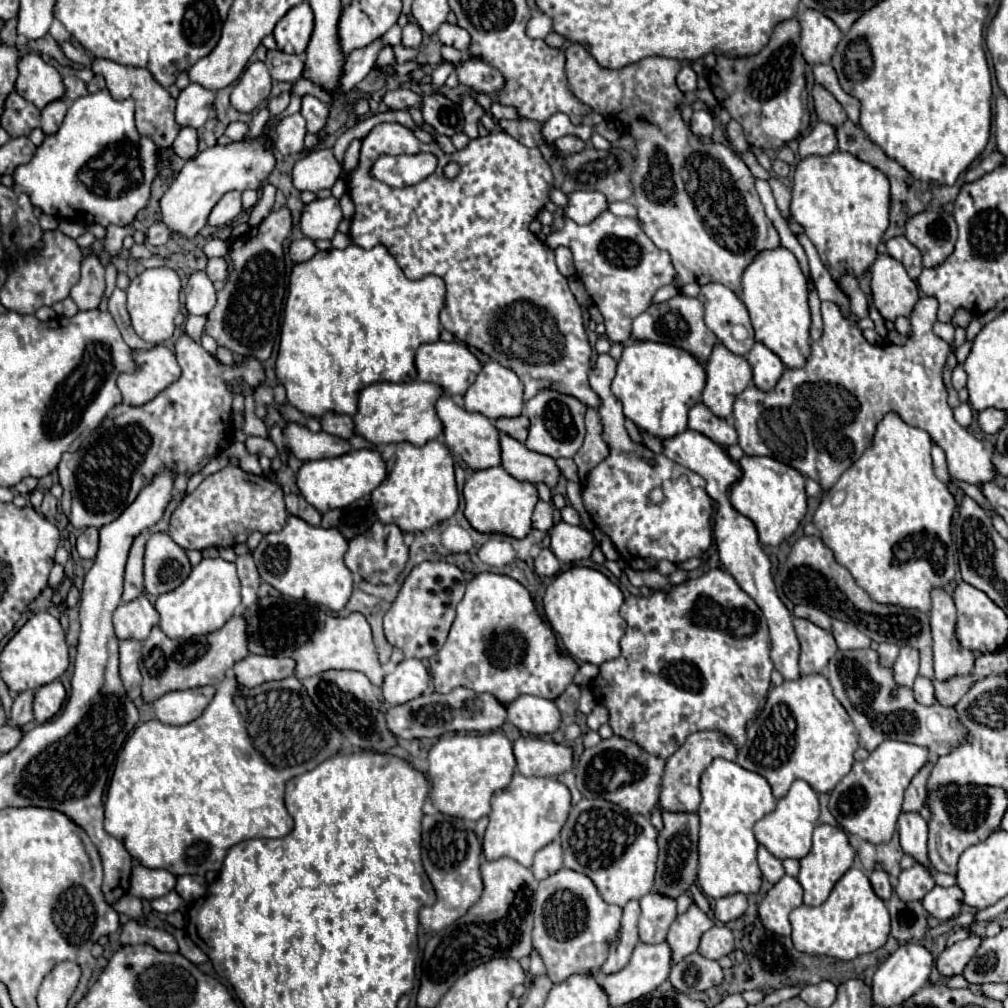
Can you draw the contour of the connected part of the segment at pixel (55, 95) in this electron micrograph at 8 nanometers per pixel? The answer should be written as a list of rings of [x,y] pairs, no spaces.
[[[26,54],[18,64],[20,76],[16,82],[16,92],[30,100],[36,108],[44,108],[54,100],[62,100],[66,94],[66,86],[62,82],[60,72],[46,64],[40,54]]]

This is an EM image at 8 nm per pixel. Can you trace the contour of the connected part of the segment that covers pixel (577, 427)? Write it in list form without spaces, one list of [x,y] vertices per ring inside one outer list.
[[[544,388],[534,398],[526,402],[526,416],[530,418],[530,432],[526,446],[534,452],[552,456],[552,458],[572,458],[584,440],[584,414],[586,406],[568,394]]]

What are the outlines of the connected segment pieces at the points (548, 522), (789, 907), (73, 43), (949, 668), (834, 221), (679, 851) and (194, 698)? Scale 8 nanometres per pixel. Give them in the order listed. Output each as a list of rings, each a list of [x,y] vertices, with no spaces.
[[[538,502],[534,516],[532,516],[532,528],[548,532],[554,526],[554,506],[548,502]]]
[[[784,876],[772,886],[758,906],[758,918],[766,930],[780,936],[790,936],[788,914],[798,906],[802,906],[802,886],[796,878]]]
[[[70,38],[70,40],[62,40],[60,44],[62,44],[62,50],[64,50],[66,58],[70,58],[72,62],[78,62],[78,64],[82,64],[82,66],[86,66],[86,68],[92,66],[92,60],[94,60],[94,58],[80,46],[78,40]]]
[[[942,588],[932,592],[930,626],[934,638],[936,678],[944,682],[954,676],[970,676],[974,672],[974,662],[982,654],[960,646],[956,636],[956,608],[952,596],[948,596]]]
[[[836,150],[830,156],[804,158],[796,166],[790,216],[804,228],[834,280],[844,274],[852,274],[860,280],[874,264],[878,244],[890,224],[888,210],[888,178],[852,154]]]
[[[662,812],[664,828],[658,832],[658,862],[656,862],[656,878],[654,878],[654,892],[678,898],[686,894],[690,886],[696,882],[696,868],[698,868],[698,814],[674,814]]]
[[[200,686],[200,688],[190,688],[190,690],[178,690],[164,694],[158,698],[152,708],[156,718],[162,724],[172,724],[172,726],[184,726],[192,720],[196,720],[204,708],[210,704],[214,698],[216,688],[214,686]]]

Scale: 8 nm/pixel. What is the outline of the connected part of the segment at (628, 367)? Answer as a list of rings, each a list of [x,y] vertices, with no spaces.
[[[636,340],[624,348],[616,378],[612,380],[612,392],[622,402],[626,418],[630,418],[640,430],[660,440],[668,440],[686,430],[688,412],[700,402],[704,384],[706,370],[688,352],[670,344]]]

